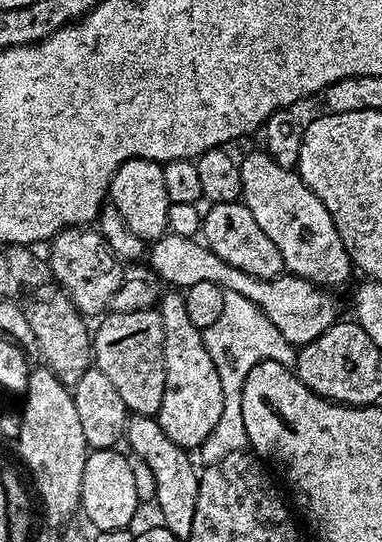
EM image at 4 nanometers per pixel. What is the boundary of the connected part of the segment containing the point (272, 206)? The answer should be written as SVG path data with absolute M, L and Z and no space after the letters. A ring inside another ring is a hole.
M262 149L252 152L247 159L243 158L241 165L241 202L245 203L252 217L256 217L260 229L268 233L276 249L280 249L286 271L323 289L329 288L329 283L348 282L352 272L350 254L340 241L340 233L336 233L328 209L324 209L320 197L303 183L297 170L276 165L276 161L272 161Z

